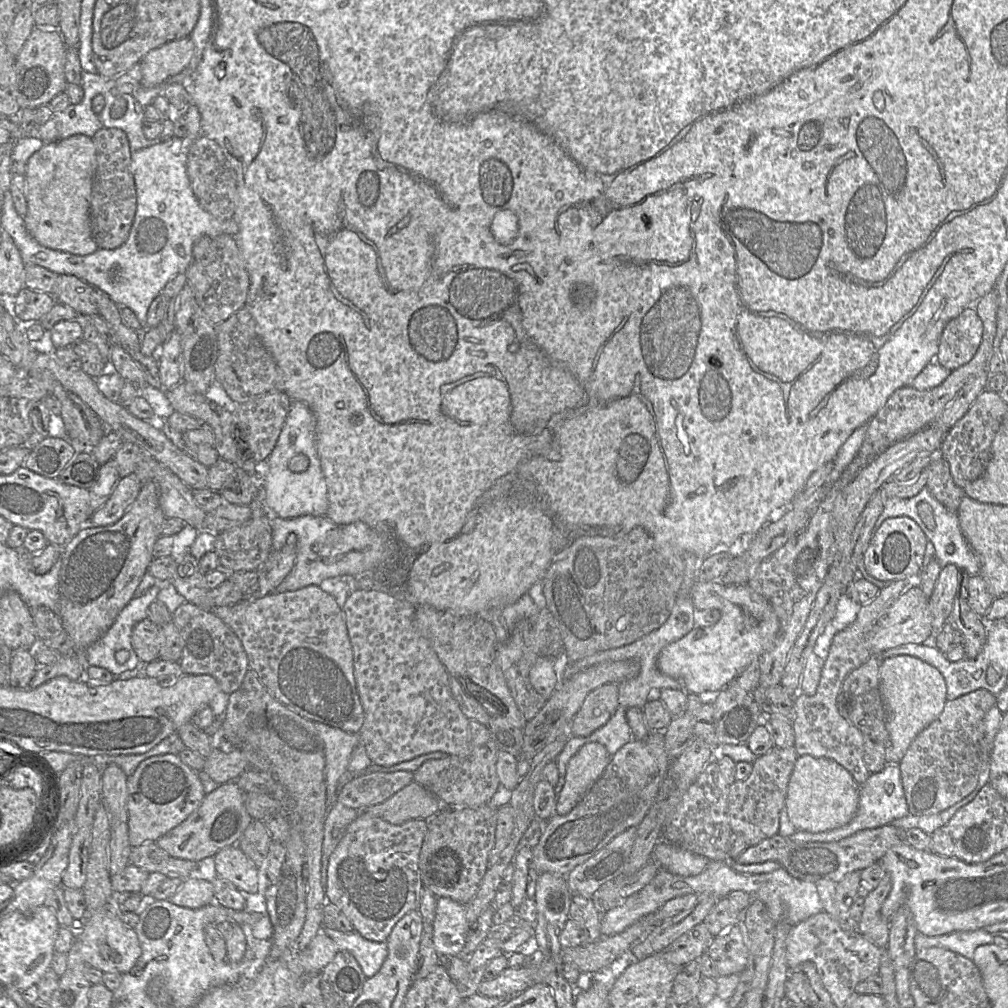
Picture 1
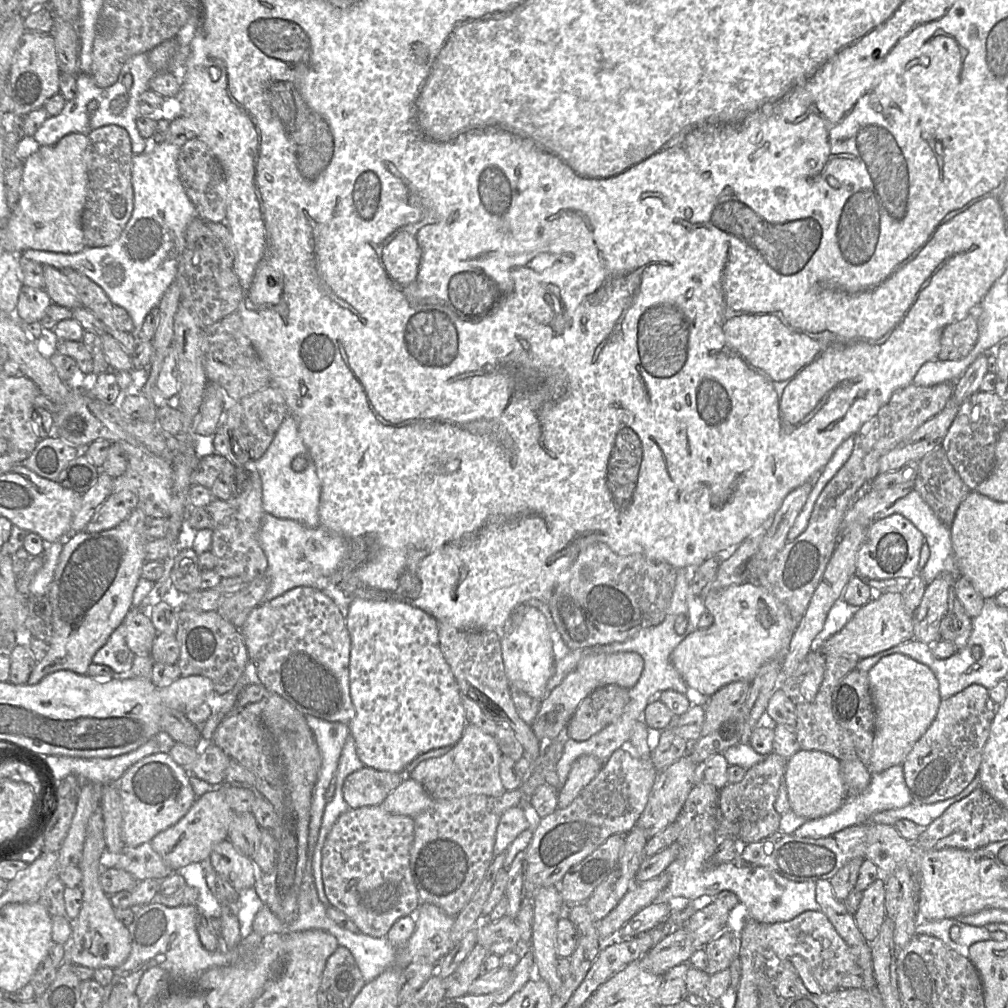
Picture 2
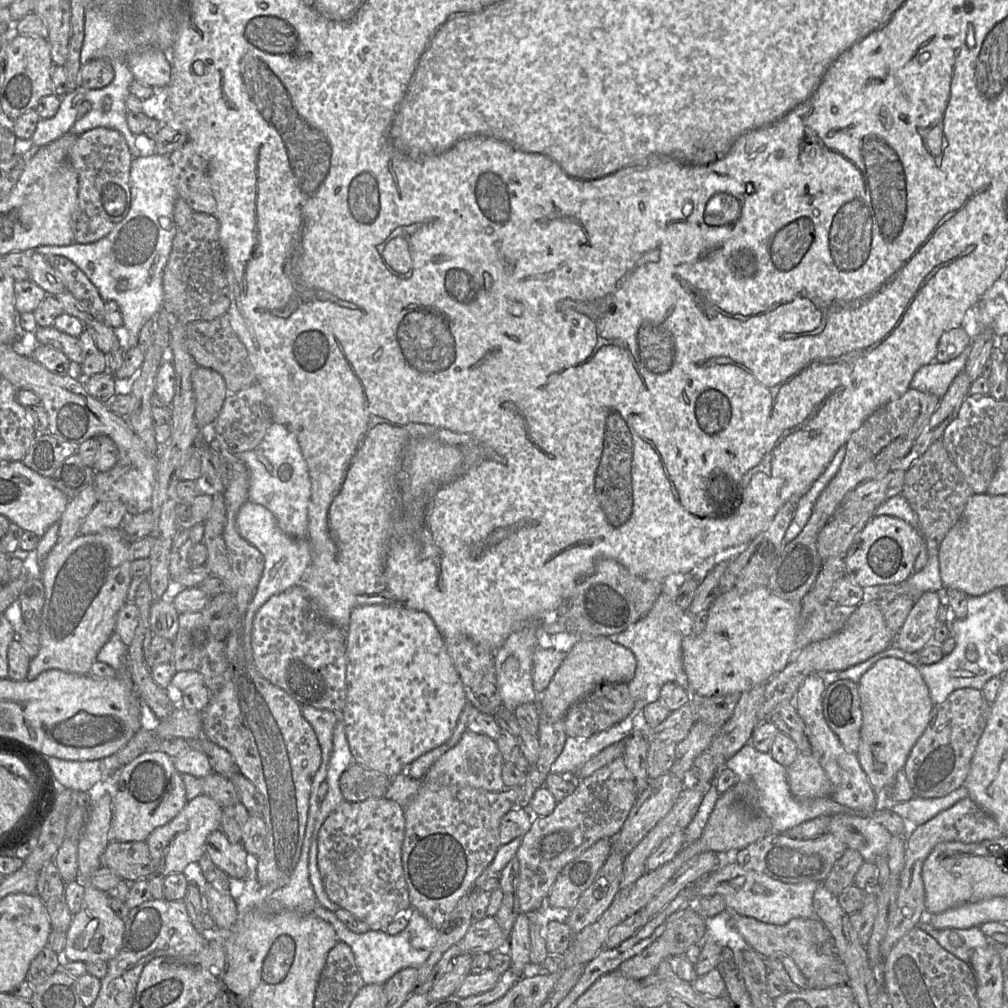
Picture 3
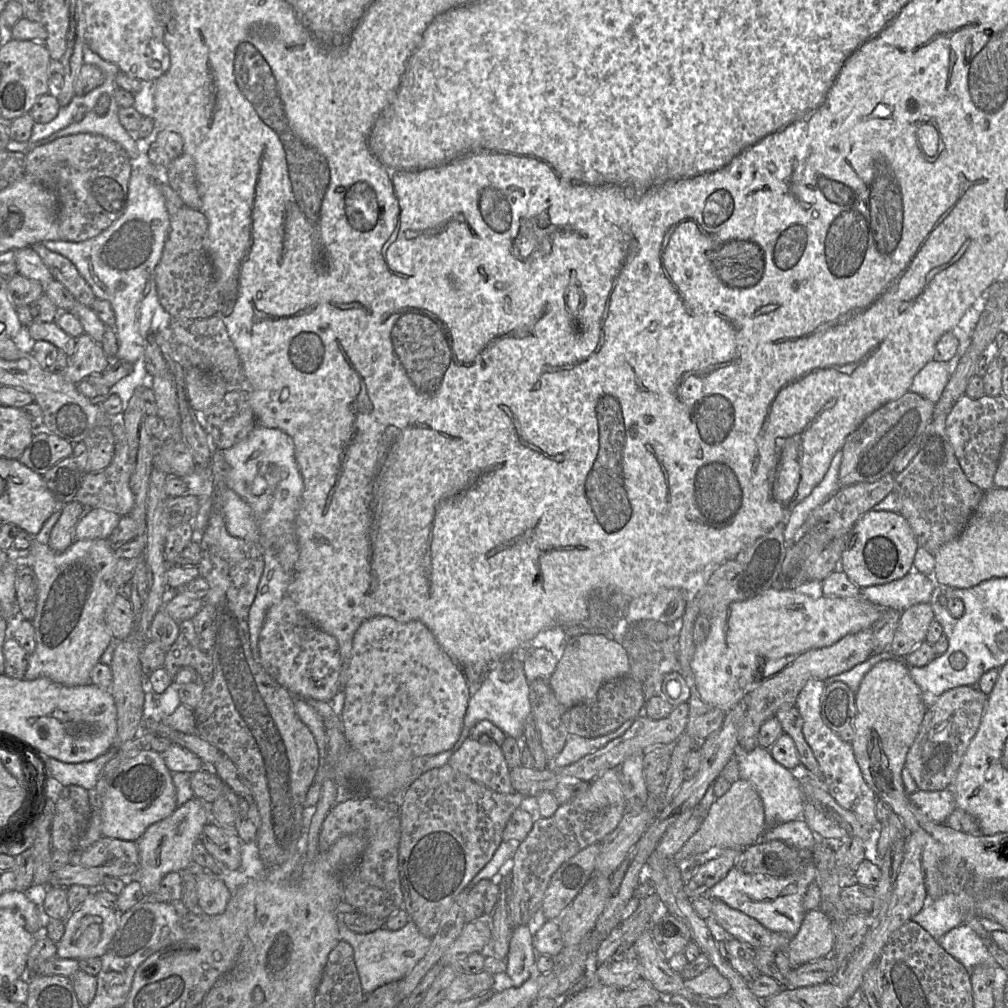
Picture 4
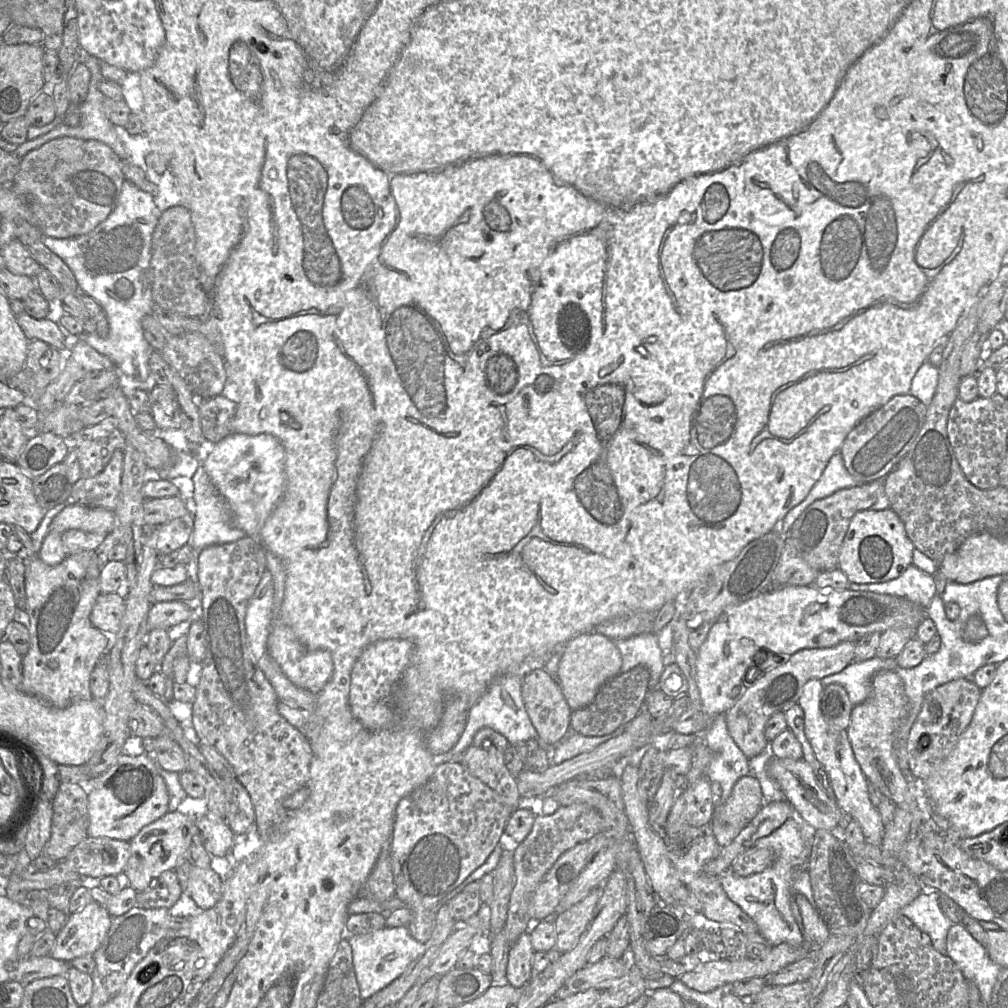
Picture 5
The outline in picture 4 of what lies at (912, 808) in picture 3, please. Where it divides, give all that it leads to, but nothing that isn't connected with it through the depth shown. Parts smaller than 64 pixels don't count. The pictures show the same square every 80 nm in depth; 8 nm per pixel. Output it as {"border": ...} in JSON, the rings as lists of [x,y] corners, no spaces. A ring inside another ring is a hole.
{"border":[[[917,789],[909,797],[923,814],[937,823],[944,823],[956,808],[955,797],[951,789],[941,791]]]}

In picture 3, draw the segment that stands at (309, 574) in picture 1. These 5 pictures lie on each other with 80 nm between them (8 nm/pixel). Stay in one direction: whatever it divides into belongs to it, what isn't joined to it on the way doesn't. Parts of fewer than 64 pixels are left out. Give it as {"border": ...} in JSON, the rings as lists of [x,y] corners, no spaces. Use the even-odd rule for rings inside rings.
{"border":[[[245,502],[239,509],[236,517],[238,533],[253,546],[255,545],[264,557],[262,577],[255,589],[244,619],[243,646],[245,659],[254,663],[251,633],[256,612],[273,596],[299,585],[303,575],[312,560],[312,551],[307,538],[293,538],[285,534],[279,527],[274,515],[265,507]]]}

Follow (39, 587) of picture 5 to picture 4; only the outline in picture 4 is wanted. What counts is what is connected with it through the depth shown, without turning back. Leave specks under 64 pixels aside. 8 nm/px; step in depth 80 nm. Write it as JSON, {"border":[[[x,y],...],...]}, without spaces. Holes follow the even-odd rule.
{"border":[[[29,535],[31,546],[28,564],[38,580],[36,613],[31,621],[35,630],[36,648],[28,658],[24,675],[26,680],[46,677],[65,686],[82,686],[90,683],[92,668],[109,645],[112,634],[106,624],[106,613],[120,592],[115,547],[108,539],[74,540],[63,552],[54,552],[48,545],[39,543]]]}

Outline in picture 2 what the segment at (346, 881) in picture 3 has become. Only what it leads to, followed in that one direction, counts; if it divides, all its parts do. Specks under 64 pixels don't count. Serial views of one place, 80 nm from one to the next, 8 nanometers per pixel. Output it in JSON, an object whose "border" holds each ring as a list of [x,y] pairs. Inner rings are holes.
{"border":[[[381,805],[364,806],[360,808],[350,808],[341,814],[333,824],[328,833],[322,848],[322,878],[325,895],[331,906],[344,912],[358,927],[359,932],[374,938],[384,938],[387,936],[391,926],[400,918],[413,915],[415,910],[421,905],[413,876],[410,869],[410,849],[414,840],[414,819],[410,816],[392,814],[382,808]]]}

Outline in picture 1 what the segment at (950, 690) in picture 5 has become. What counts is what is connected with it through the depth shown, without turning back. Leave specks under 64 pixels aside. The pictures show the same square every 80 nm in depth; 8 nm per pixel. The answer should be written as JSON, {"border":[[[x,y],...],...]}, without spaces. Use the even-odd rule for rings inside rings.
{"border":[[[985,689],[948,700],[939,717],[915,737],[899,763],[909,814],[937,814],[974,791],[980,773],[990,766],[984,717],[992,706],[996,706],[996,696]]]}

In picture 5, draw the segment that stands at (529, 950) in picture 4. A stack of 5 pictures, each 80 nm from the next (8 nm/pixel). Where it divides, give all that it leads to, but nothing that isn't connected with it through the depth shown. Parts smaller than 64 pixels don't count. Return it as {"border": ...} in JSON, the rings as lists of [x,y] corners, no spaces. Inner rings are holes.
{"border":[[[522,933],[508,953],[505,977],[509,985],[522,988],[530,981],[534,953],[530,934]]]}

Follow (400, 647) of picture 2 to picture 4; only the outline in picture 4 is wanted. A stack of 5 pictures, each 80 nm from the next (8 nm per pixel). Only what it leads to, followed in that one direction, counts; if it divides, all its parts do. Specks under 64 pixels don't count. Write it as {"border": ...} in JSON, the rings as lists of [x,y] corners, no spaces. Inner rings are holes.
{"border":[[[379,616],[364,621],[354,635],[338,707],[349,746],[370,764],[395,766],[451,749],[460,736],[470,696],[464,673],[426,625]]]}

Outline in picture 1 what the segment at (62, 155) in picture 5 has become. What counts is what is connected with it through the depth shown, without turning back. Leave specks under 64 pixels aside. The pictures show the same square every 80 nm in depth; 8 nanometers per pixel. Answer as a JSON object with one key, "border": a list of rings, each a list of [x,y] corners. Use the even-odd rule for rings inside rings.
{"border":[[[102,128],[92,137],[97,169],[92,183],[89,219],[91,234],[100,249],[113,250],[129,237],[137,209],[136,185],[131,173],[131,150],[126,133],[118,128]]]}

